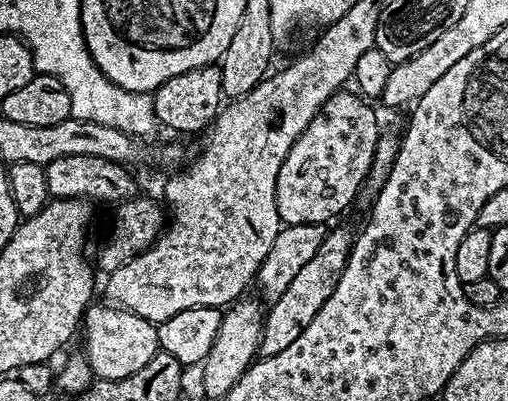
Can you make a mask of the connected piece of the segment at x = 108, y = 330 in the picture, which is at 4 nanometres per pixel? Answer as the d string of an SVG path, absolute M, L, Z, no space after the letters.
M93 303L85 311L82 322L82 337L84 333L84 349L82 349L82 353L83 356L88 358L89 370L99 380L121 381L126 379L126 375L134 375L134 371L139 371L142 367L146 367L146 363L150 363L150 359L154 359L154 355L161 352L160 340L156 334L155 324L145 318L140 318L138 315L134 315L128 309L108 308L112 309L103 309L99 303Z

